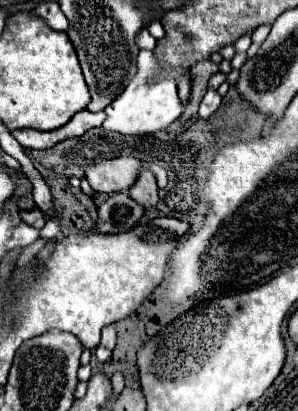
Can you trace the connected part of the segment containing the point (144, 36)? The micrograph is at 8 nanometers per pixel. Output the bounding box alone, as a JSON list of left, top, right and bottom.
[135,27,157,49]

